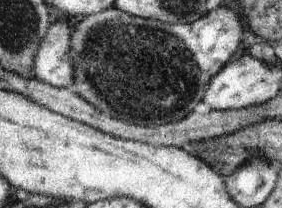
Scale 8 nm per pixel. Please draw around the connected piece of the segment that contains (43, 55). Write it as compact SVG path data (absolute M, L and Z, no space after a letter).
M55 21L50 24L33 60L35 78L39 81L58 88L73 87L71 34L67 21Z

